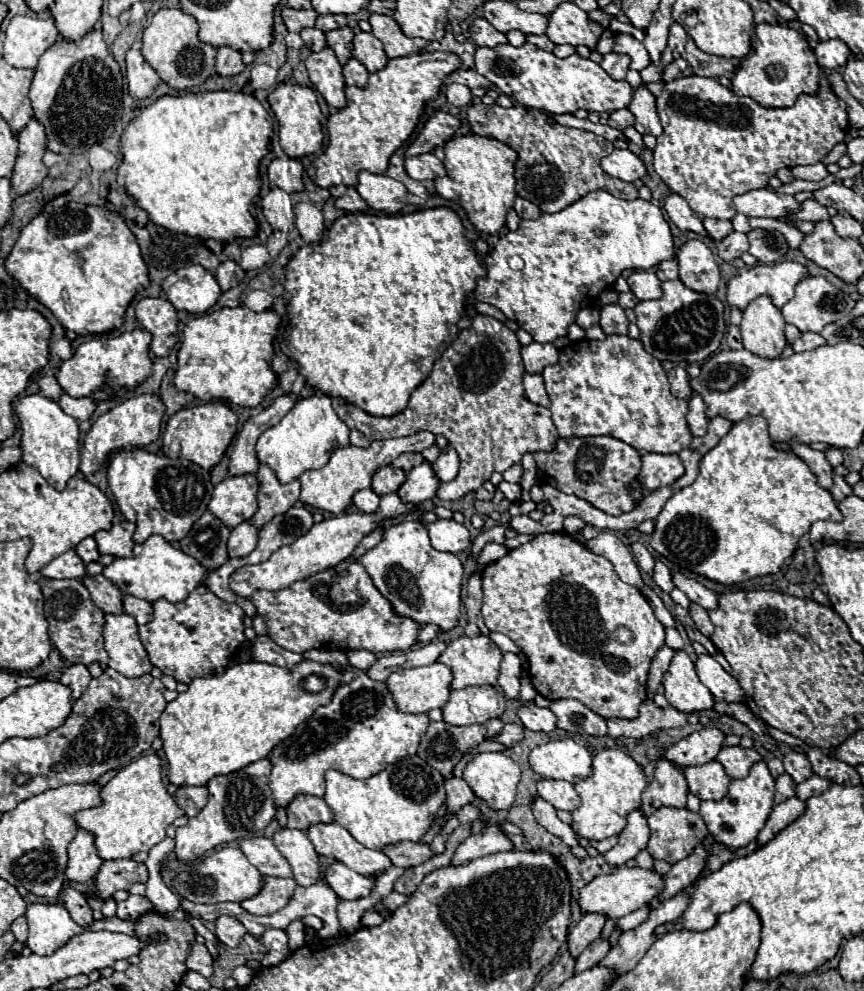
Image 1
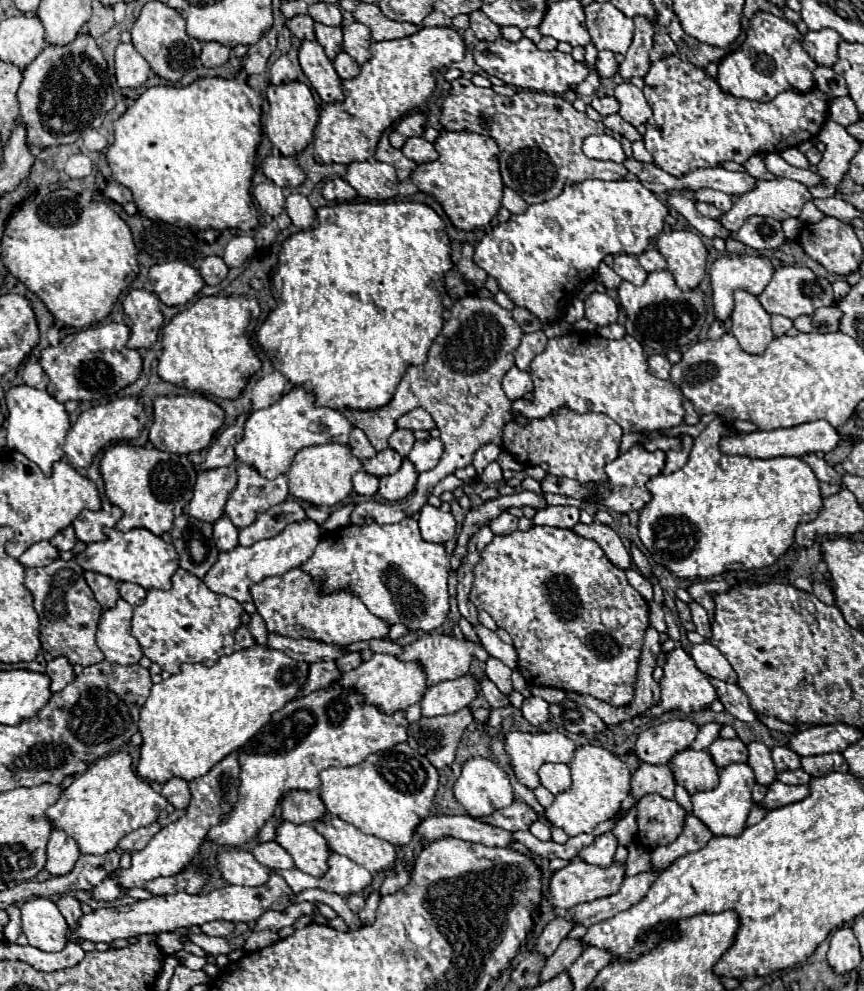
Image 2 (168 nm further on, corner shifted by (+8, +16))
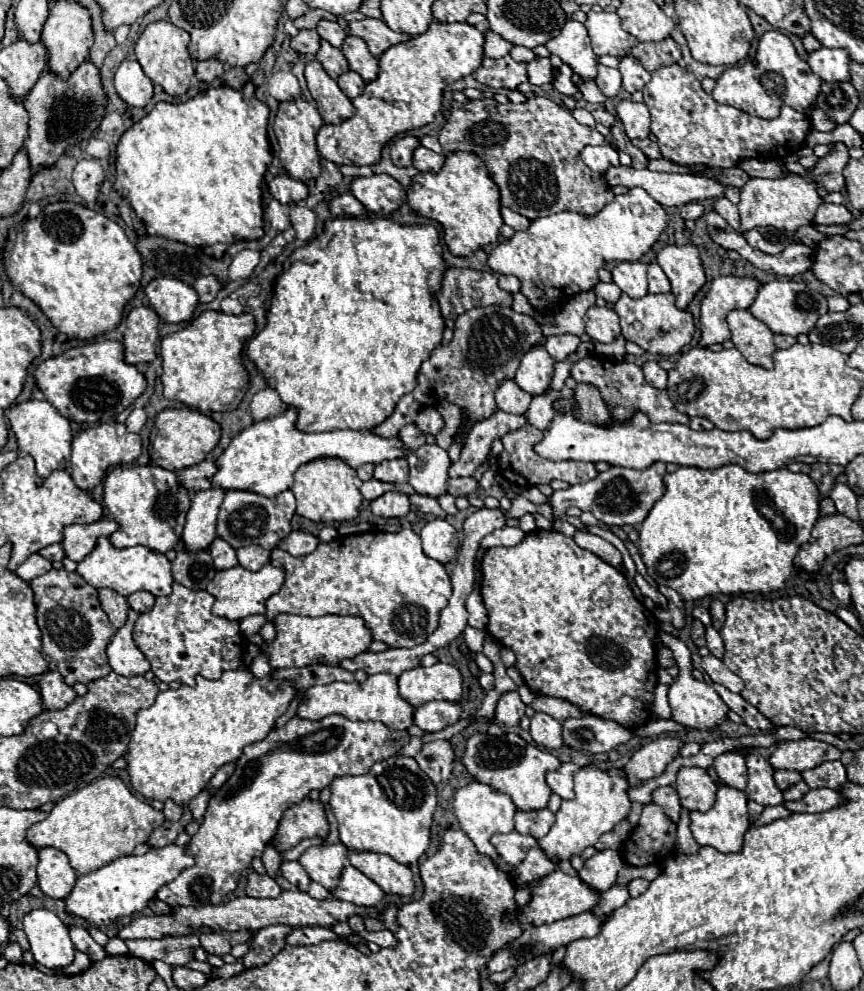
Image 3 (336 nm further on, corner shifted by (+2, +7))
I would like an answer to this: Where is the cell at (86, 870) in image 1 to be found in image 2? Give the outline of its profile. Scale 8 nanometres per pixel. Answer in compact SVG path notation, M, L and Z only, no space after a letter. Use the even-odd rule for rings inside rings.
M52 830L48 838L48 846L46 846L46 866L44 868L52 876L64 876L74 868L78 856L80 856L78 844L74 844L74 840L70 840L70 836L66 836L64 832Z

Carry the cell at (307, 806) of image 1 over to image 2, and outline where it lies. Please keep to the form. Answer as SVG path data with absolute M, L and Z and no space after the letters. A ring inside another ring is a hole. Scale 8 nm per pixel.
M292 790L284 796L282 802L282 818L292 824L306 824L320 820L326 814L326 806L316 792Z

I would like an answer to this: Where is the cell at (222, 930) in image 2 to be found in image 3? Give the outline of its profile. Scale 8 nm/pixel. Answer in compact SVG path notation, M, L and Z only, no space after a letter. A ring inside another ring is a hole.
M202 933L200 935L200 945L206 953L214 953L214 955L220 955L220 957L230 953L230 947L232 947L230 941L220 933Z

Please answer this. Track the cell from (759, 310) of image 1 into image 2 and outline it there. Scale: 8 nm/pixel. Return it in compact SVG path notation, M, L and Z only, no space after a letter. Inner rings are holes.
M746 290L734 292L734 310L730 320L732 334L740 348L748 354L762 354L774 338L770 330L770 314L762 308L762 304L758 304L758 298Z

